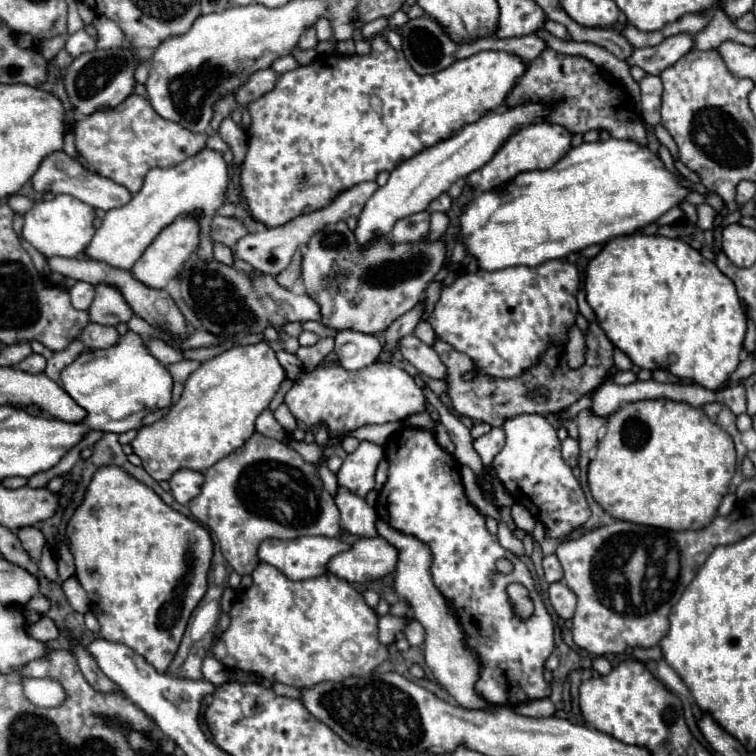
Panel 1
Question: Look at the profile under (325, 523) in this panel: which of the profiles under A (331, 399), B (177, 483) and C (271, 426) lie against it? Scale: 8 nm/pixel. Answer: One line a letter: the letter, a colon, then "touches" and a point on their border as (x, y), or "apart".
A: apart
B: touches (200, 487)
C: touches (271, 438)

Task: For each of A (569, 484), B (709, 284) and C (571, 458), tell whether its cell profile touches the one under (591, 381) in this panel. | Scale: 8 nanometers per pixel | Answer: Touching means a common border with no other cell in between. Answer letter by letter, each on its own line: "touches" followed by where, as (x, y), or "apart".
A: touches (521, 414)
B: touches (605, 333)
C: apart

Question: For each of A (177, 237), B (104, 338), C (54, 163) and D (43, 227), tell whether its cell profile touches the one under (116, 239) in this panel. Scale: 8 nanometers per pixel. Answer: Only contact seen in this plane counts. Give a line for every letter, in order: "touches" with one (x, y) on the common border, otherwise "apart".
A: touches (167, 226)
B: apart
C: touches (121, 206)
D: touches (89, 242)

